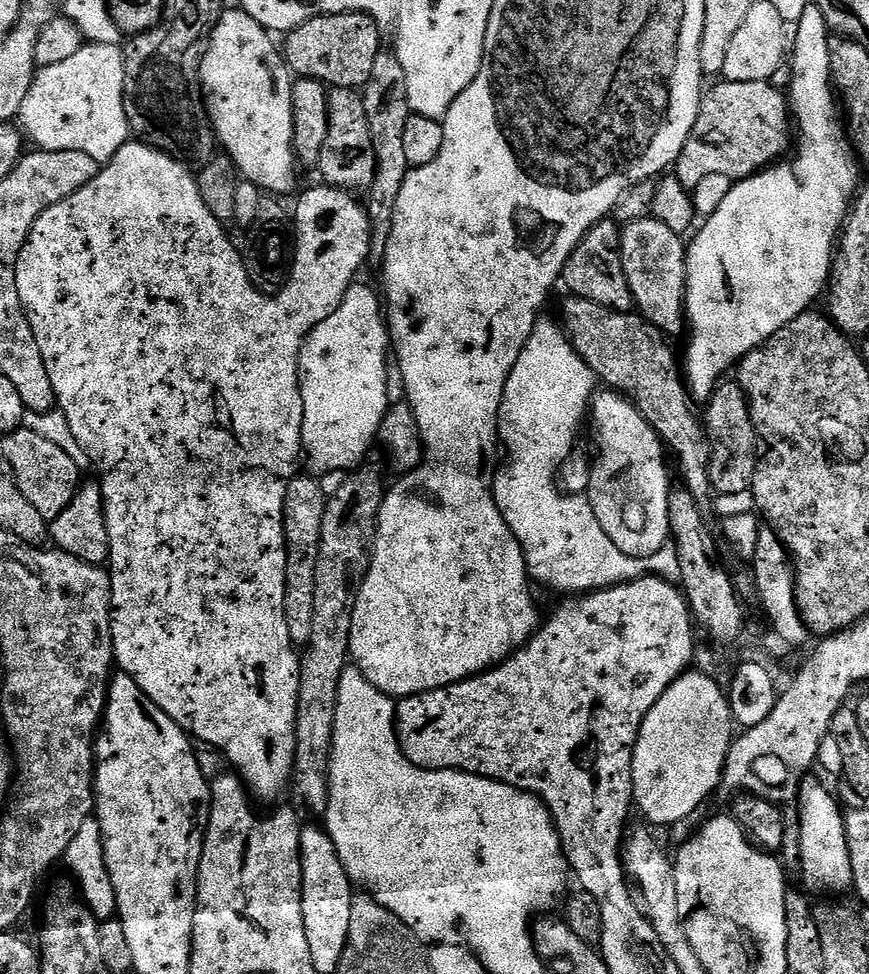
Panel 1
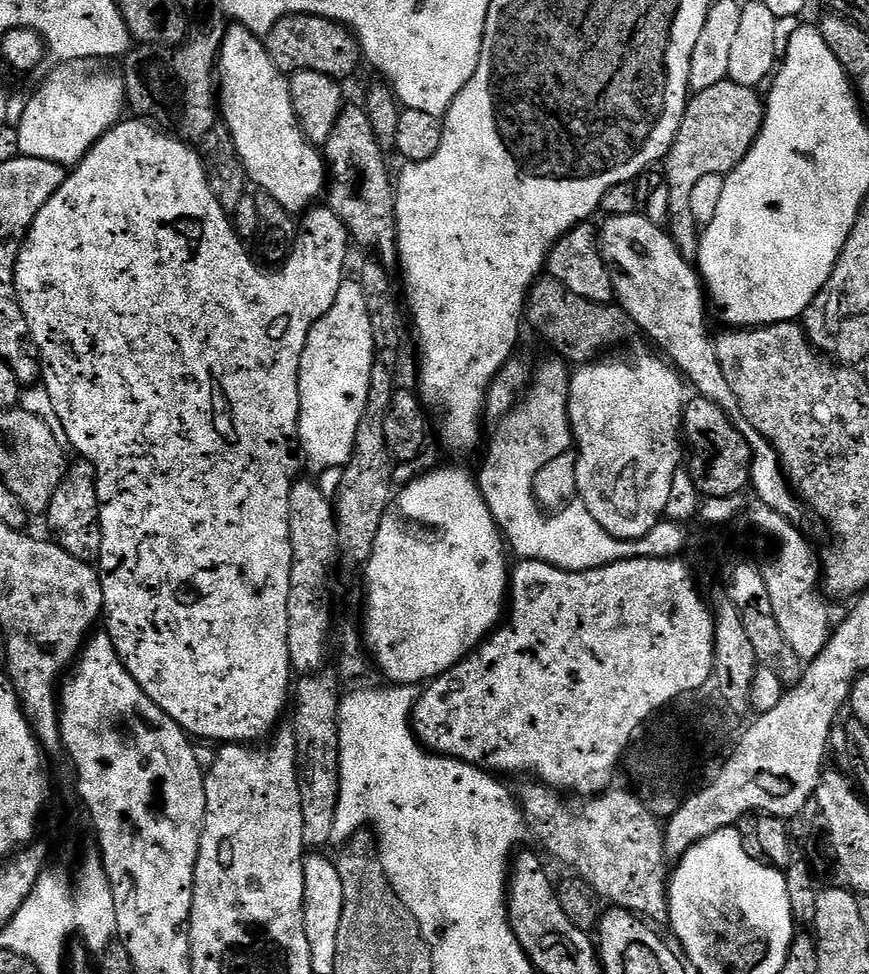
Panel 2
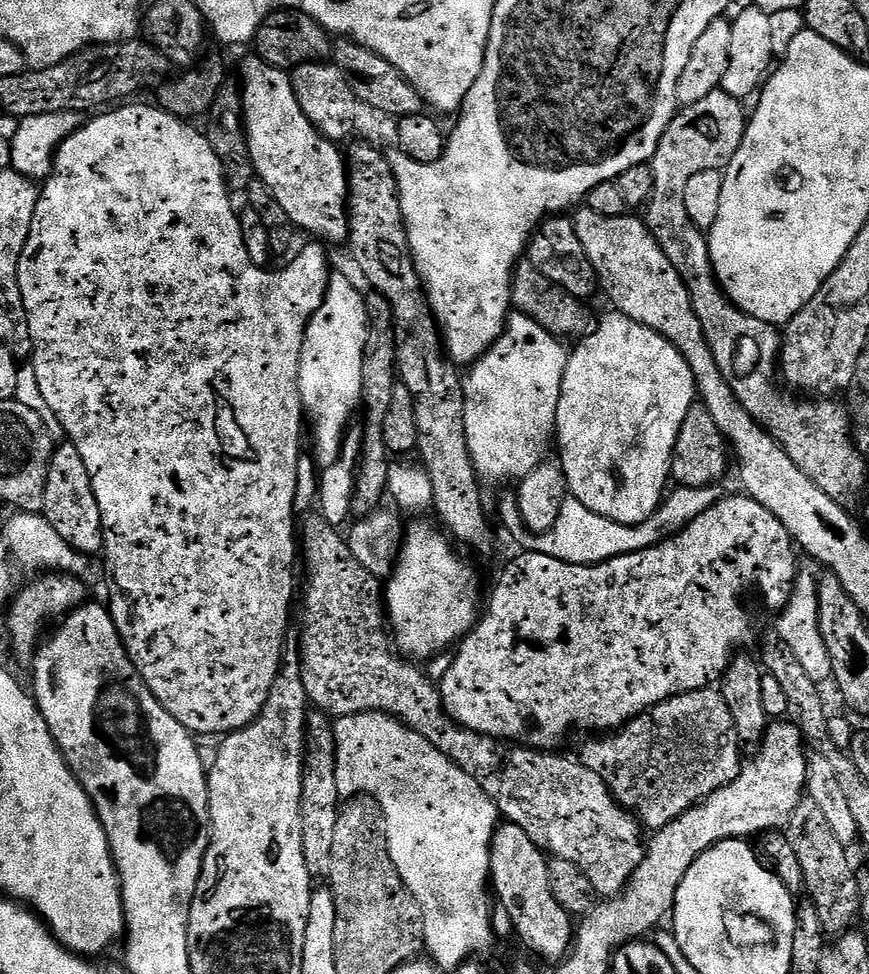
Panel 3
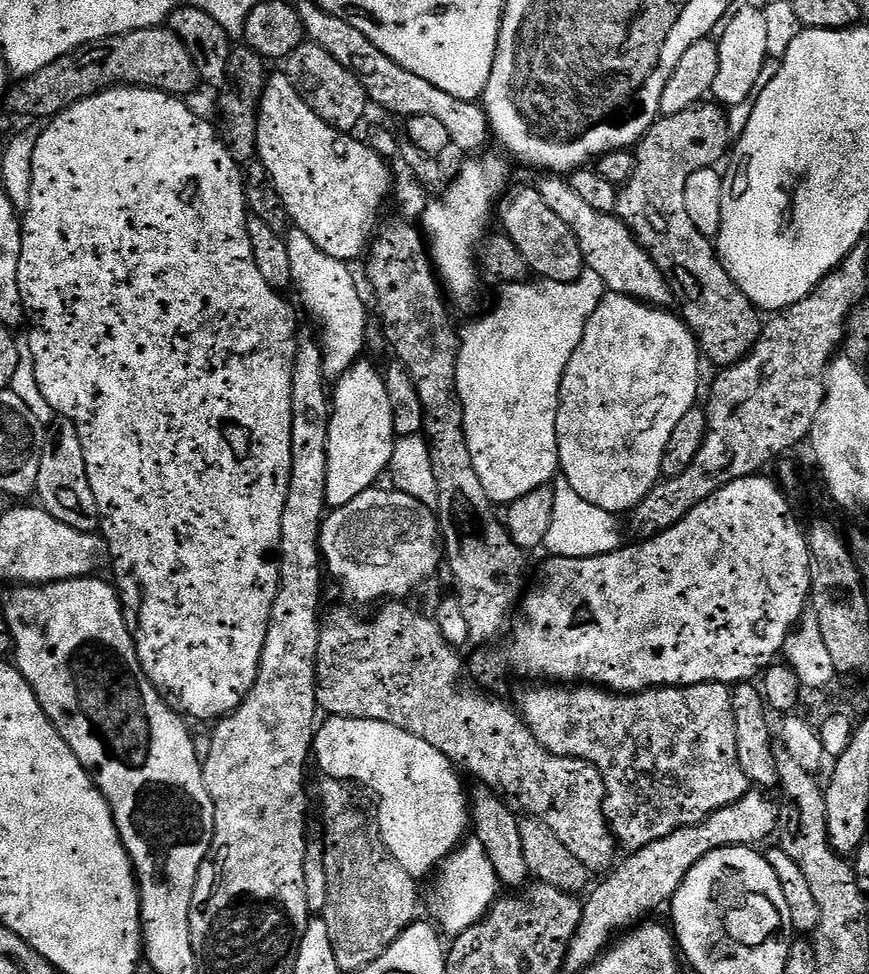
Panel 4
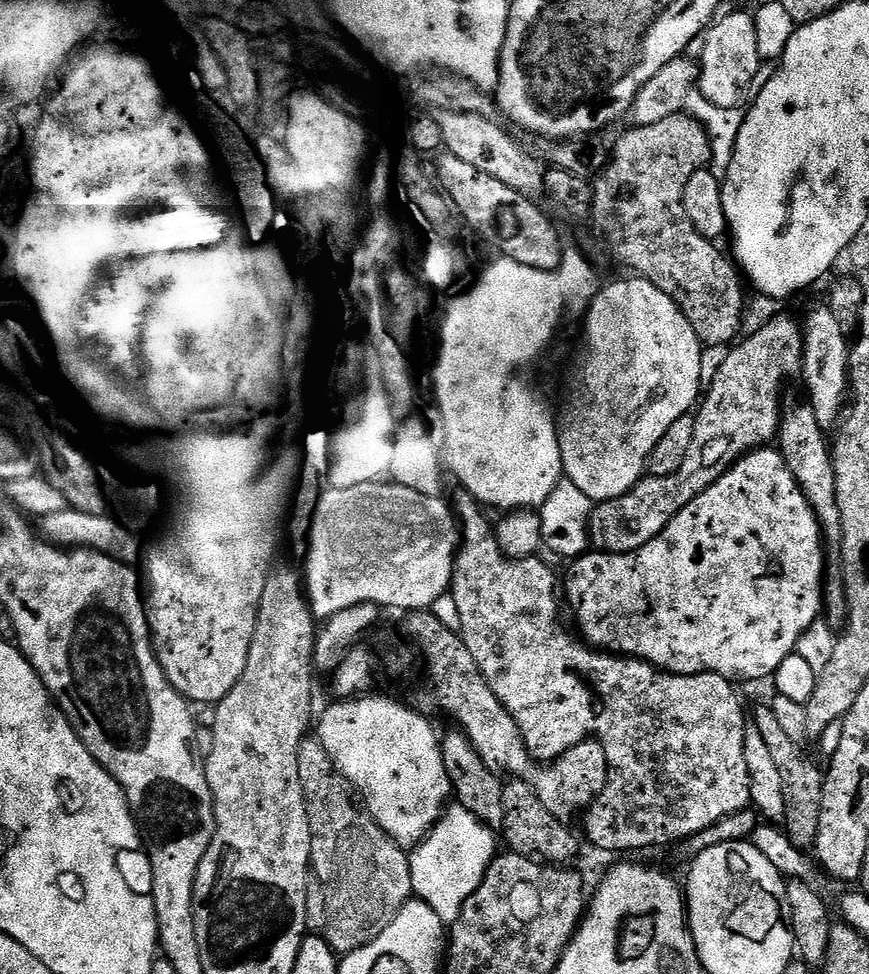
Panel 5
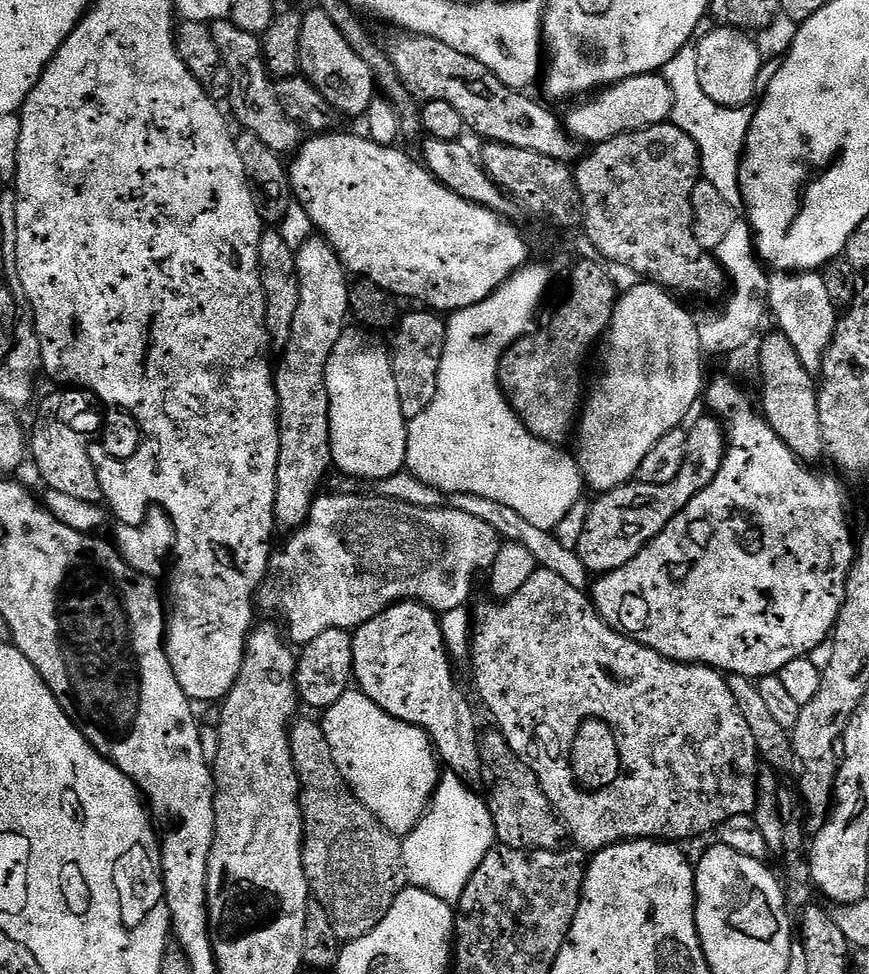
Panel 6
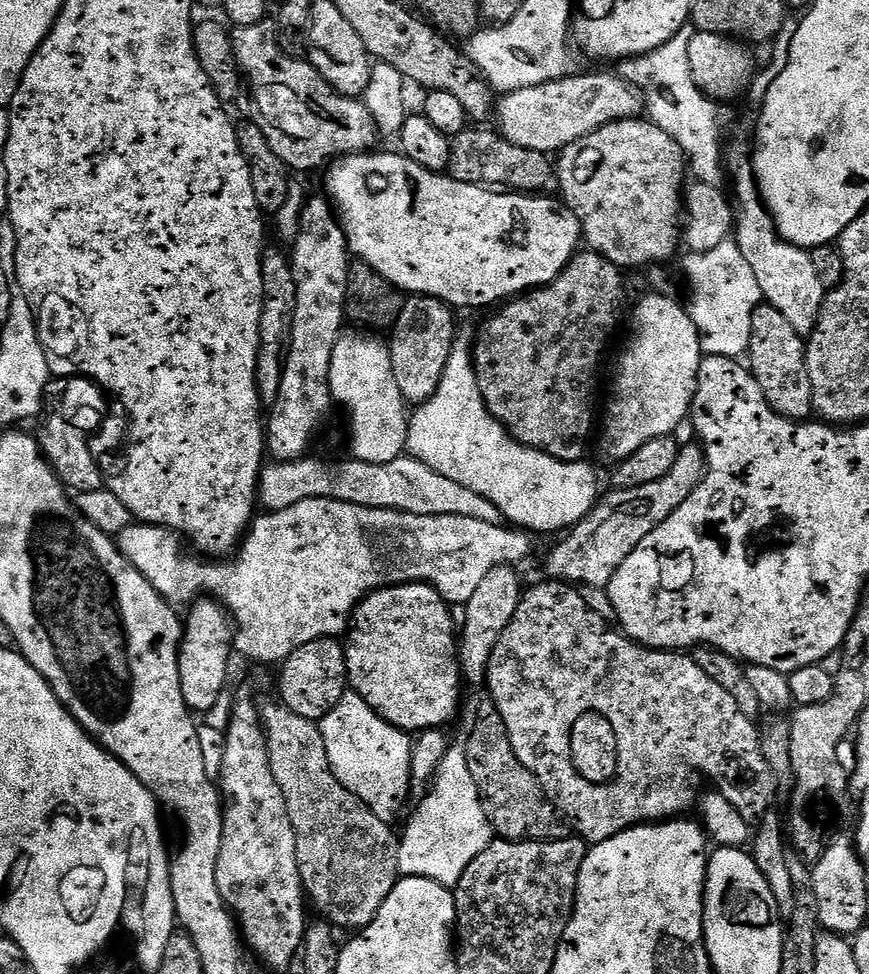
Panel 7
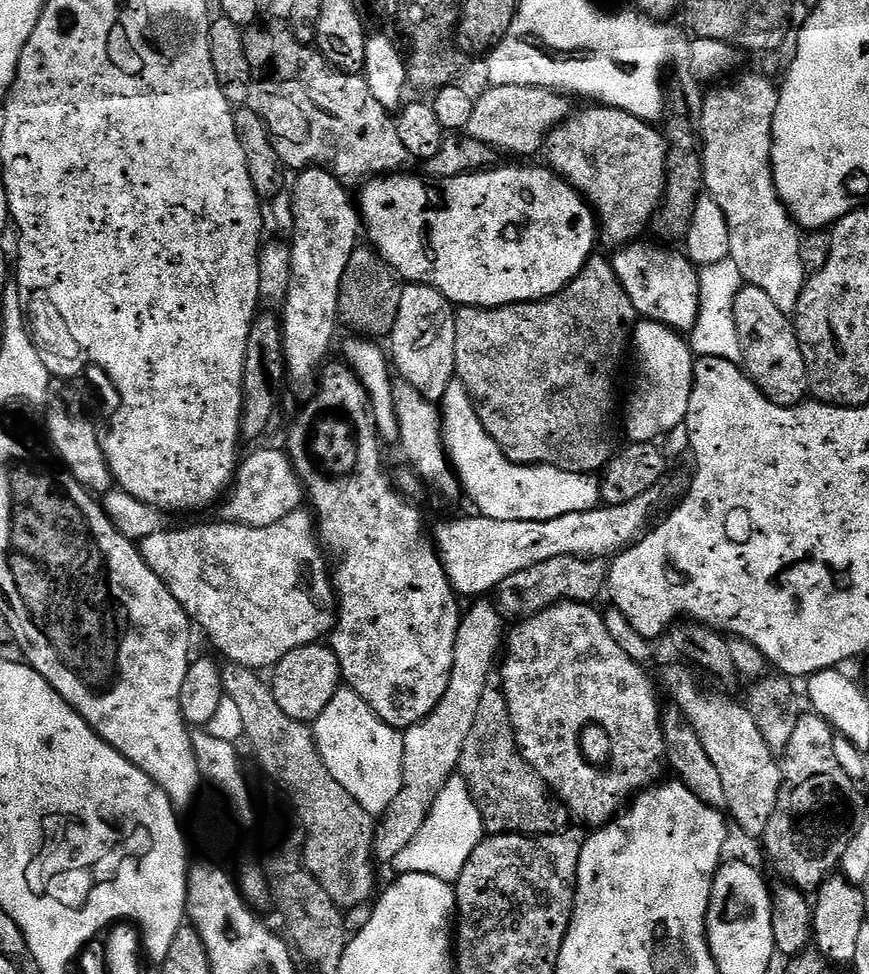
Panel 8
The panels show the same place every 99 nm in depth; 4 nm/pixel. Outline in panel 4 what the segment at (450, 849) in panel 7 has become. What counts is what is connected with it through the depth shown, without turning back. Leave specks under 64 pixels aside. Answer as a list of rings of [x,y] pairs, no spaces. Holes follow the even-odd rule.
[[[468,838],[449,856],[439,869],[426,894],[426,906],[435,925],[449,937],[455,938],[472,925],[476,925],[495,904],[500,883],[494,866],[482,846],[475,838]]]

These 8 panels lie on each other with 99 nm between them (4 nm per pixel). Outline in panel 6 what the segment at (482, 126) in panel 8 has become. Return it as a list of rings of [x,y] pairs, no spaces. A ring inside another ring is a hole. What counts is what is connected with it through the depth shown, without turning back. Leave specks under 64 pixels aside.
[[[663,75],[635,76],[589,95],[586,102],[577,103],[576,106],[568,120],[566,116],[568,133],[585,145],[595,146],[627,132],[646,130],[655,124],[665,123],[672,115],[672,91]]]

